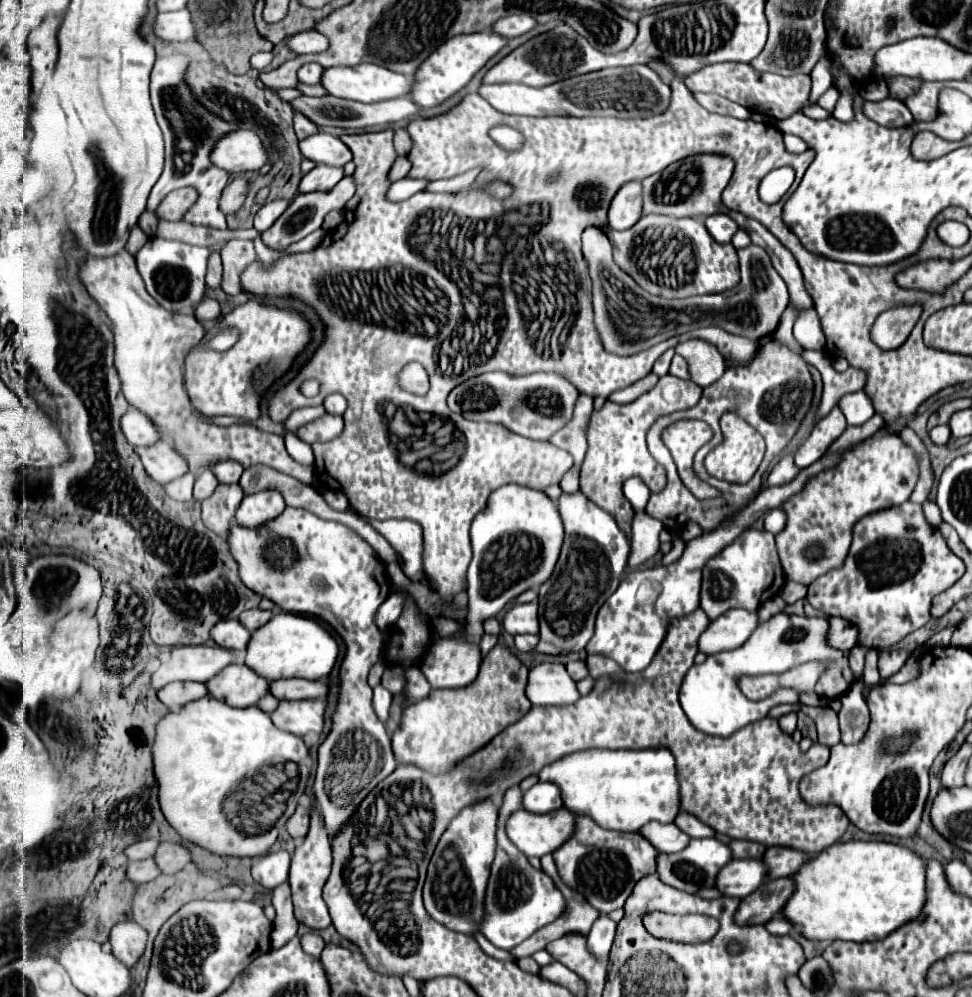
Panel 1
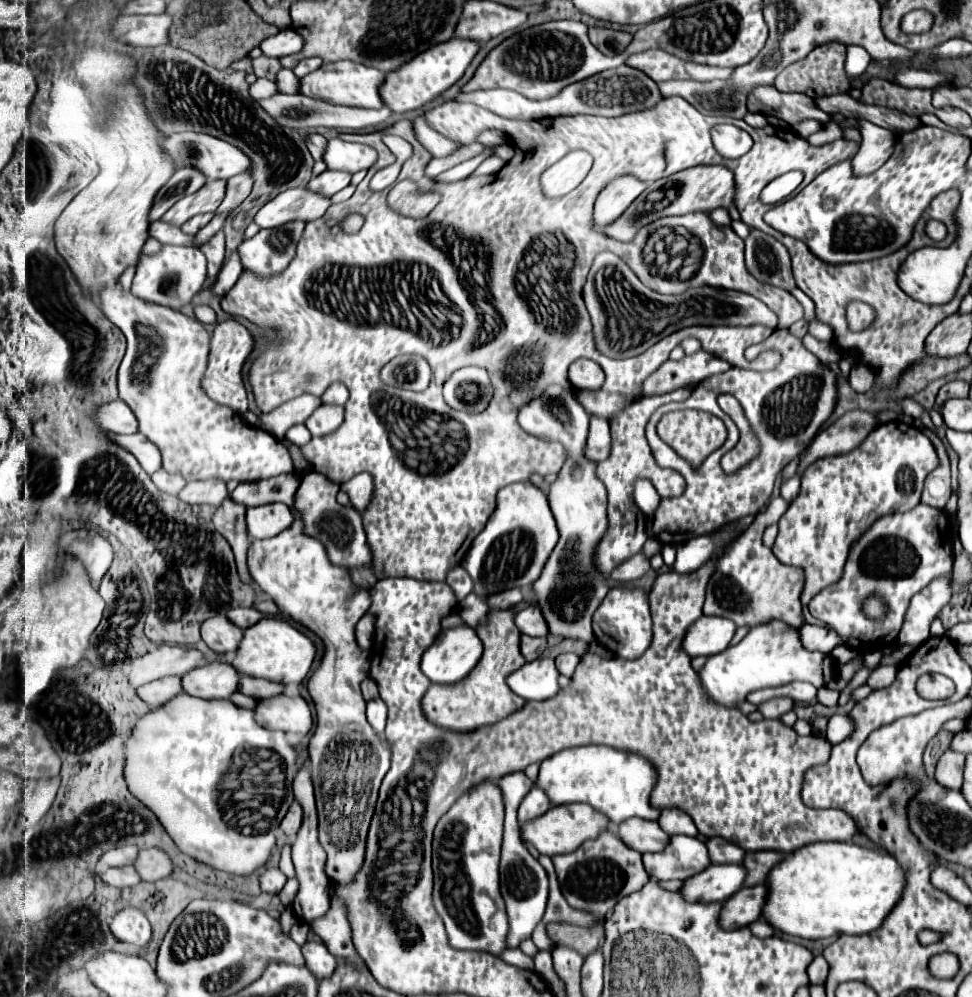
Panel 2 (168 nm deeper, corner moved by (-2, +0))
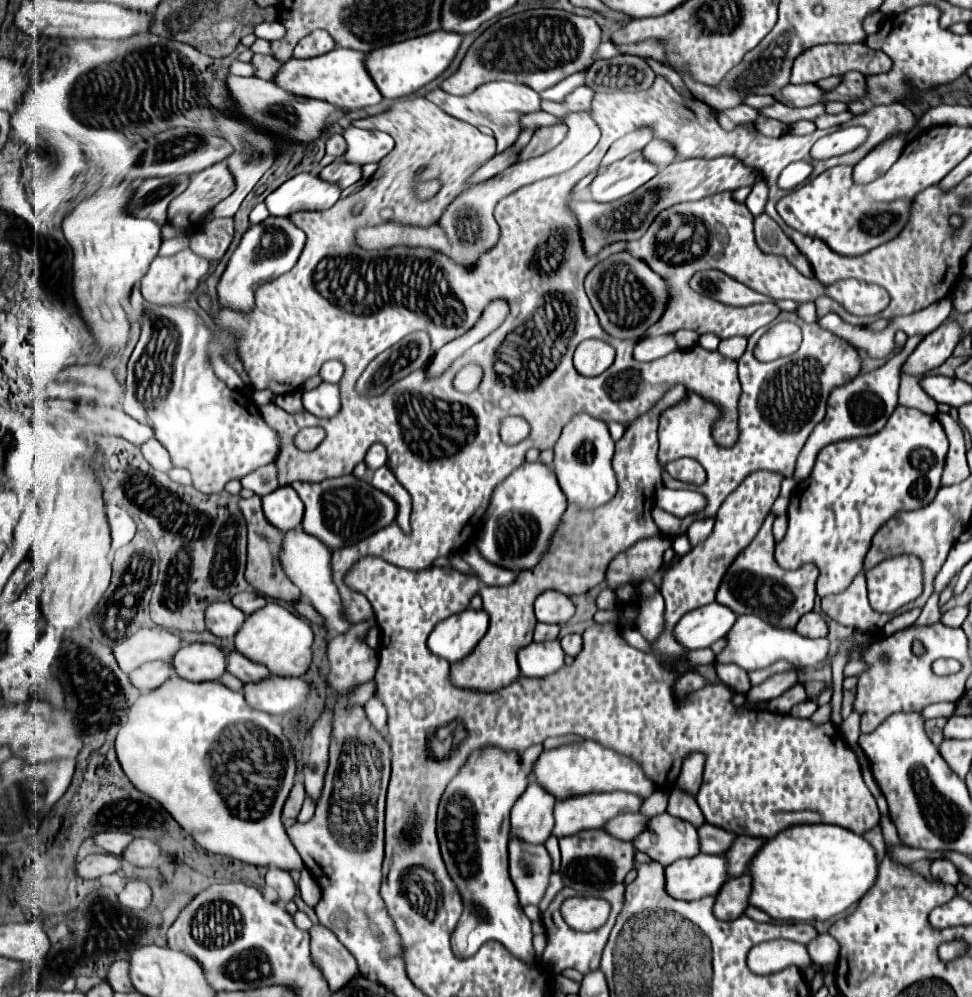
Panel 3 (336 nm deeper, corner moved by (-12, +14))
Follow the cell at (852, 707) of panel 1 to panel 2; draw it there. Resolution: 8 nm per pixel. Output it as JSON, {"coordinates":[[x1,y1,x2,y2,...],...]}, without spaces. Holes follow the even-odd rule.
{"coordinates":[[836,713,828,719,828,729,826,729,826,739,836,745,840,741,844,741,854,729,854,723,850,723,846,713]]}

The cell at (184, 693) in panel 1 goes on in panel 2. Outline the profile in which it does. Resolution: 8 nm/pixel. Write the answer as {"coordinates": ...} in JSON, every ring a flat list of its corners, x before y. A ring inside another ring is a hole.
{"coordinates":[[162,677,154,683,146,683,142,687,136,689,136,695,148,703,150,707,160,707,164,705,168,699,172,699,174,695,178,695,182,691,180,685,180,677]]}

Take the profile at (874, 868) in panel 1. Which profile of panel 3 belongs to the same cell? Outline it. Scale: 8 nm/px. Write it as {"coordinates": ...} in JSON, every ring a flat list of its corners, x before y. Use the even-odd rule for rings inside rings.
{"coordinates":[[818,823,818,825,794,825,788,831,778,833,774,839,768,839,768,845,764,849,760,849,760,857,756,857,756,861,752,861,752,897,750,897,750,905,760,907,762,911,766,911,772,919,778,921,828,921,836,915,842,915,846,909,850,909,854,903,858,903,874,885,878,879,878,859,876,859,876,849,862,837,856,835,854,831,848,831,844,827,838,825,826,825,826,823]]}

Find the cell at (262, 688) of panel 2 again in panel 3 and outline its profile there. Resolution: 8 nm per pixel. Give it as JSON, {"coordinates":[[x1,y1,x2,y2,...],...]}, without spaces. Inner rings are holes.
{"coordinates":[[232,651,228,655,228,671,234,677,238,677,242,683,258,683,258,681,270,677,270,671,264,665,250,661,248,657,244,657,238,651]]}

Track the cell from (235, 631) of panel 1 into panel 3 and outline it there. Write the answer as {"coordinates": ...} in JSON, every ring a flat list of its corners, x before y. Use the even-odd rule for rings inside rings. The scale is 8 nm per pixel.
{"coordinates":[[212,603,206,609,206,627,216,637,234,637,234,633,242,627,246,615,228,603]]}

